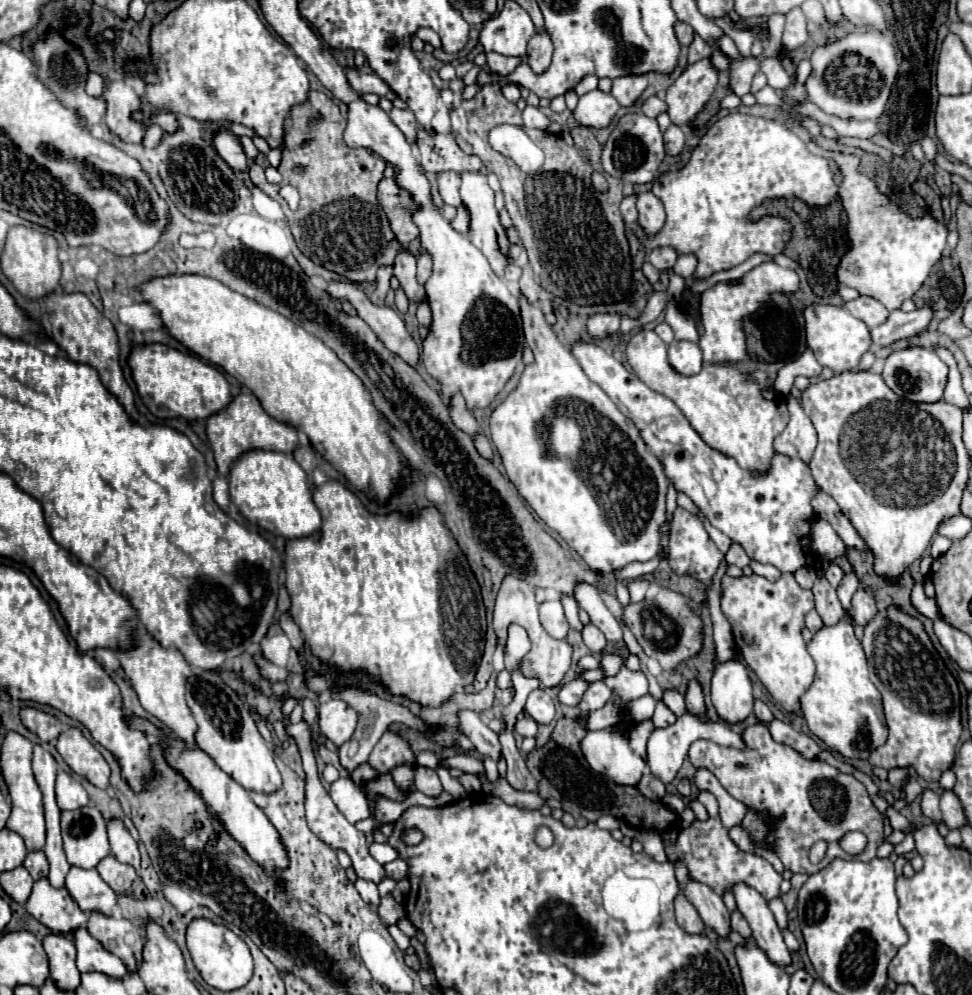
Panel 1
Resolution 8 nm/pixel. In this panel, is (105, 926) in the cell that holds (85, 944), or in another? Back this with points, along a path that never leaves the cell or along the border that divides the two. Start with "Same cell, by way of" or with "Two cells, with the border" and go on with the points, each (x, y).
Two cells, with the border (85, 925), (88, 932), (108, 952), (118, 956), (131, 973)

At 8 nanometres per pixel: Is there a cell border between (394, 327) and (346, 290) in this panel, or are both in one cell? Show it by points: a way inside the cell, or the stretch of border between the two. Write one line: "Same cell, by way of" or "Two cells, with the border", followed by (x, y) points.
Same cell, by way of (389, 319)

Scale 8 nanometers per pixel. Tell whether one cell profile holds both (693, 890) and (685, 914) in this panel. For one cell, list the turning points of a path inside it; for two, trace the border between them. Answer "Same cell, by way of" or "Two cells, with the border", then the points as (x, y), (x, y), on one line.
Two cells, with the border (681, 893), (694, 906), (700, 918), (704, 921), (706, 928)

